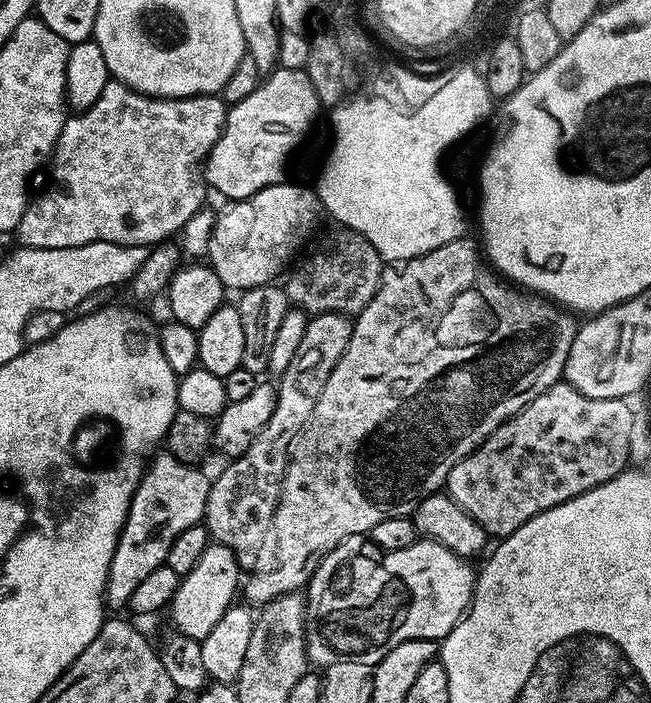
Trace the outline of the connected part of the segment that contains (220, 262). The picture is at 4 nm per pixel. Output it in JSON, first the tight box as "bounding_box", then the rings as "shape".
{"bounding_box":[206,180,322,292],"shape":[[[283,180],[277,184],[271,184],[249,199],[225,201],[221,203],[221,208],[215,211],[214,230],[211,231],[208,239],[206,258],[209,267],[212,267],[225,289],[247,292],[252,288],[273,283],[311,236],[319,216],[322,216],[319,196],[309,185],[306,187],[289,182]]]}

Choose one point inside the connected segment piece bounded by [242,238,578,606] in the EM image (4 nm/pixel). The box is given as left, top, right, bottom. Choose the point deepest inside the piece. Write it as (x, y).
(445, 350)

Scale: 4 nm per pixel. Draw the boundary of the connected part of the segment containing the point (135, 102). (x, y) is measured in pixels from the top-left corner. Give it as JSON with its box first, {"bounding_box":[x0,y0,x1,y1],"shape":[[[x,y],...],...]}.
{"bounding_box":[14,79,229,250],"shape":[[[109,79],[108,84],[105,86],[105,89],[98,95],[97,101],[94,102],[93,105],[89,106],[84,111],[81,111],[79,114],[72,114],[67,117],[64,121],[64,126],[62,128],[62,134],[58,138],[58,142],[56,143],[55,148],[52,149],[52,154],[50,157],[50,168],[52,164],[52,181],[48,184],[48,189],[45,190],[44,193],[41,194],[40,197],[33,199],[31,203],[29,203],[28,208],[24,211],[22,216],[22,222],[18,224],[16,227],[16,231],[14,233],[15,239],[18,238],[19,247],[21,248],[45,248],[46,250],[58,250],[59,248],[69,248],[70,246],[86,246],[90,242],[114,242],[118,246],[142,246],[143,248],[148,248],[149,246],[155,246],[158,244],[165,243],[169,238],[175,237],[177,233],[179,233],[181,226],[185,224],[185,222],[190,219],[192,215],[199,208],[205,207],[206,200],[204,200],[204,195],[210,192],[208,187],[208,181],[204,178],[204,165],[208,159],[208,155],[212,153],[212,148],[218,142],[218,138],[222,134],[222,130],[224,129],[224,123],[226,122],[226,118],[228,117],[229,105],[225,104],[223,99],[219,95],[215,96],[191,96],[190,98],[182,98],[181,100],[163,100],[162,98],[158,98],[157,96],[147,96],[146,94],[142,94],[141,92],[134,91],[130,86],[126,86],[120,80]]]}

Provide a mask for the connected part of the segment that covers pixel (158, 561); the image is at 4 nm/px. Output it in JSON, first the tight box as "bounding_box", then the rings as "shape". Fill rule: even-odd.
{"bounding_box":[104,450,210,609],"shape":[[[167,450],[151,457],[143,478],[134,490],[128,517],[110,562],[110,574],[104,591],[104,602],[109,609],[127,609],[134,590],[154,570],[166,564],[174,538],[178,538],[182,530],[203,521],[210,480],[200,470],[197,465],[174,458]]]}

